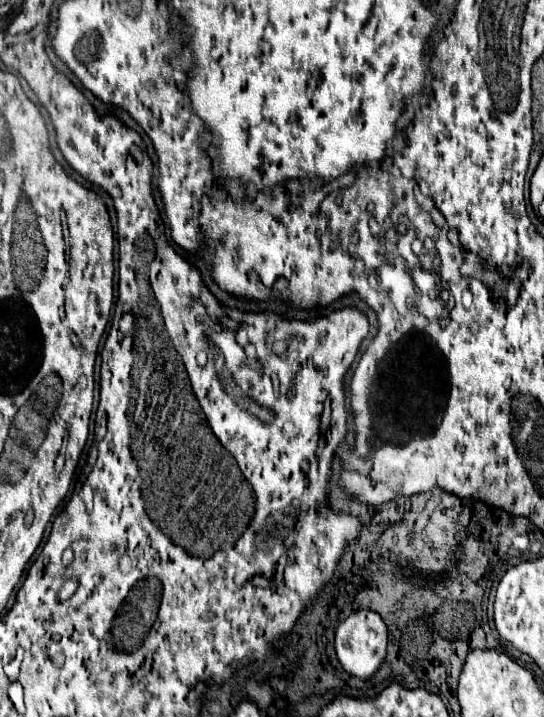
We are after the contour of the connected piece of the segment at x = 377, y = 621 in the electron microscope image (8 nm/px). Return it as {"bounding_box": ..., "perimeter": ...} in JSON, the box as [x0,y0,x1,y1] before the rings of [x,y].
{"bounding_box":[335,609,387,679],"perimeter":[[[357,609],[343,619],[335,629],[335,653],[343,669],[359,679],[371,677],[381,663],[385,663],[387,649],[387,627],[383,619],[371,609]]]}

